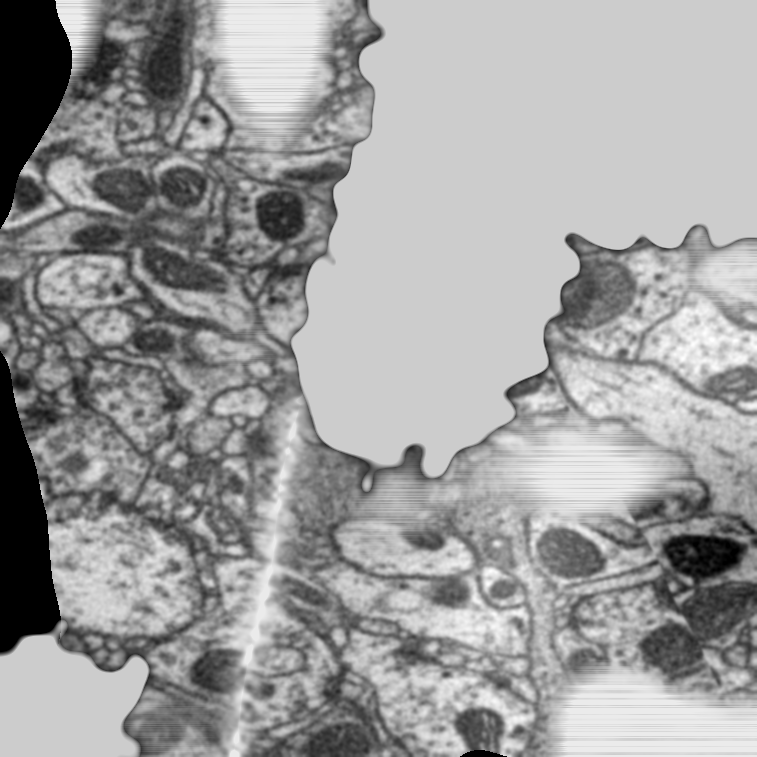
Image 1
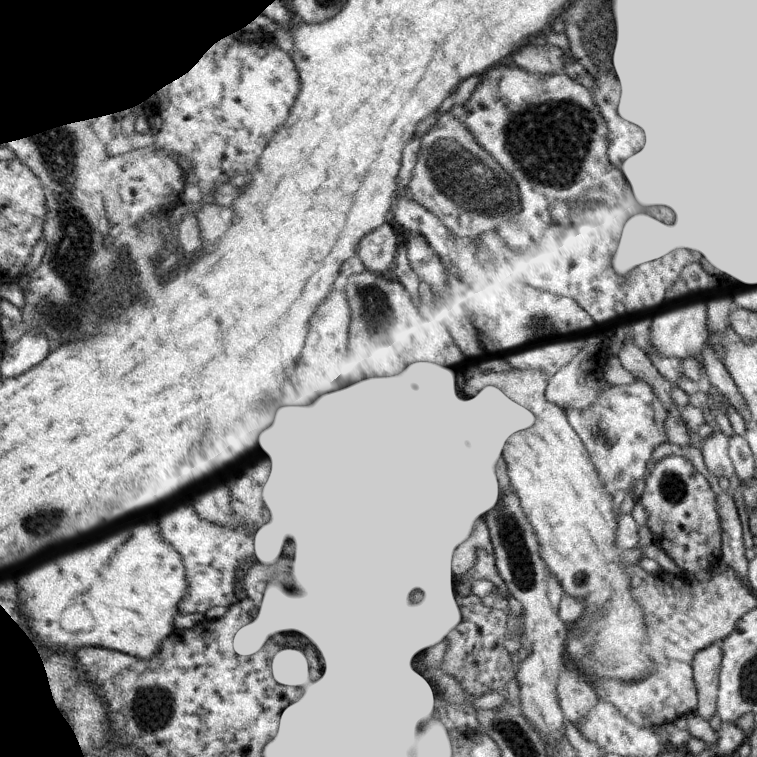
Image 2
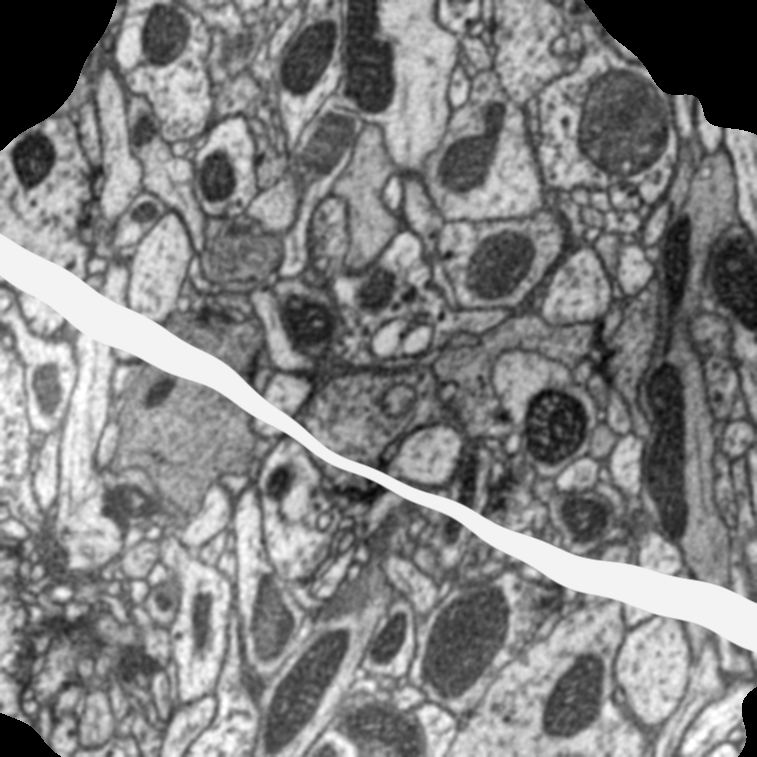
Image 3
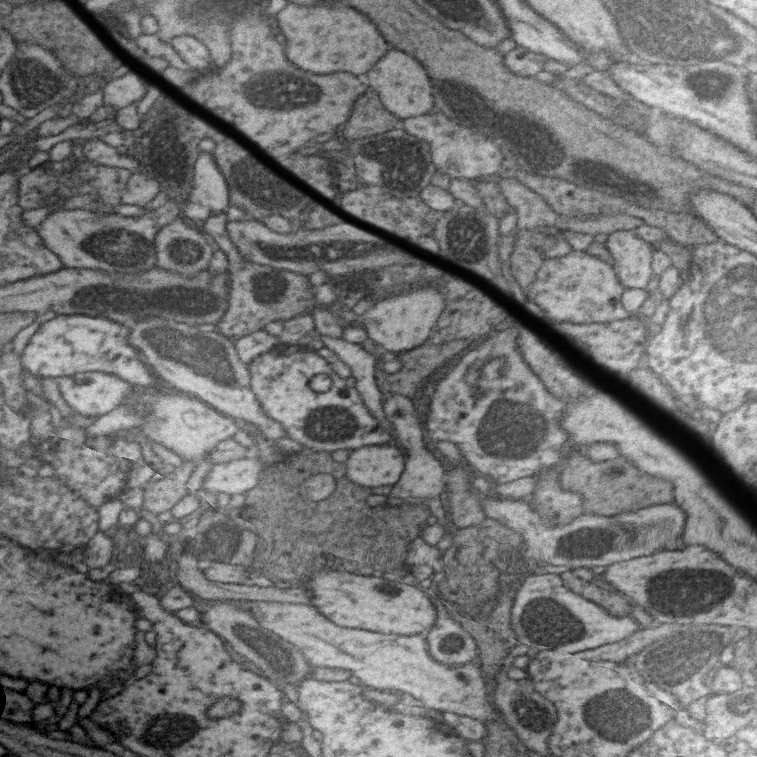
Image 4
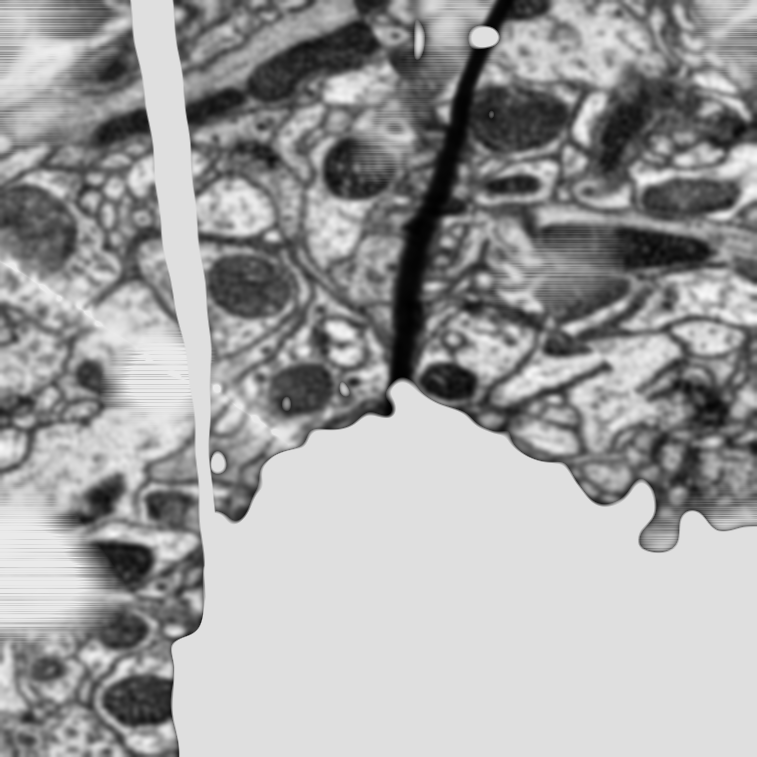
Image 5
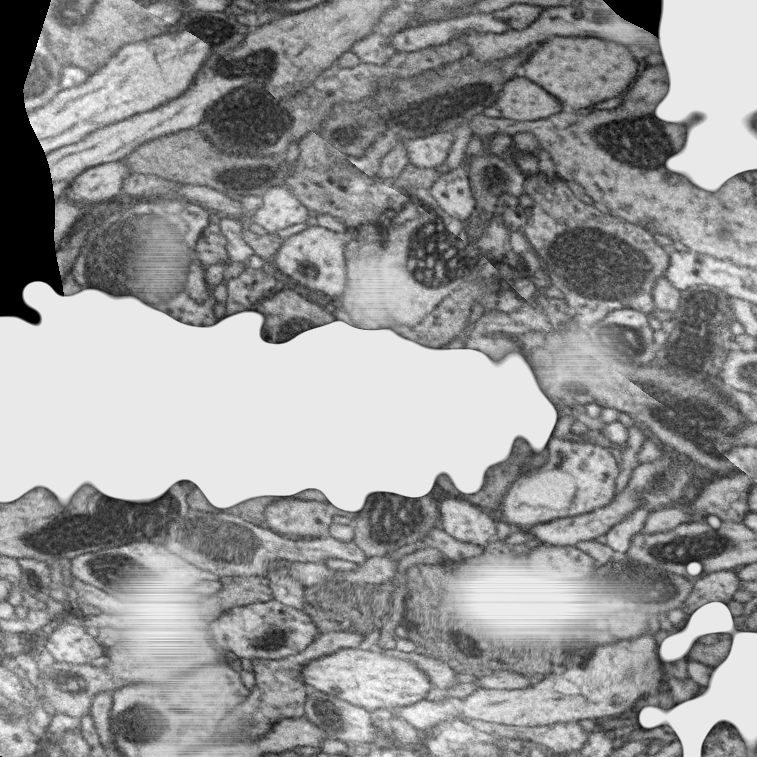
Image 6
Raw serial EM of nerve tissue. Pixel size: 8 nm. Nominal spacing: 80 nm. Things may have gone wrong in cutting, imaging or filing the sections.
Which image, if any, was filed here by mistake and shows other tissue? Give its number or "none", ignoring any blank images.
2

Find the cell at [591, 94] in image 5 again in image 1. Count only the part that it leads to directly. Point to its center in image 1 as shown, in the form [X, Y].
[209, 129]

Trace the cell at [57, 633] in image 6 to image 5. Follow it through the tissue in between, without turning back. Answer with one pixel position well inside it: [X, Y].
[59, 643]

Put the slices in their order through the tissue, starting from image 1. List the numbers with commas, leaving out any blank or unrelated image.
1, 4, 5, 3, 6

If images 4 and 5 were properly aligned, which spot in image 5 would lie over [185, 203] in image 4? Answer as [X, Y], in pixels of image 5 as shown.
[609, 149]

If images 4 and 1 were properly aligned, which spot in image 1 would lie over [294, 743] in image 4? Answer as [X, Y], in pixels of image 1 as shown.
[351, 694]

